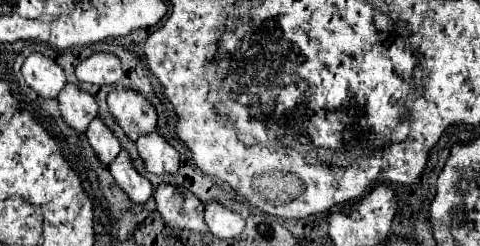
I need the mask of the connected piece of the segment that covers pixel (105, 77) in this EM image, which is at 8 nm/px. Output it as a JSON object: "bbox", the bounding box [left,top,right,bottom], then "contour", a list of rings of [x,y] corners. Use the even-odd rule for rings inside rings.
{"bbox":[75,51,123,85],"contour":[[[97,51],[77,65],[75,75],[83,83],[117,85],[123,77],[123,69],[121,69],[121,61],[117,55]]]}

